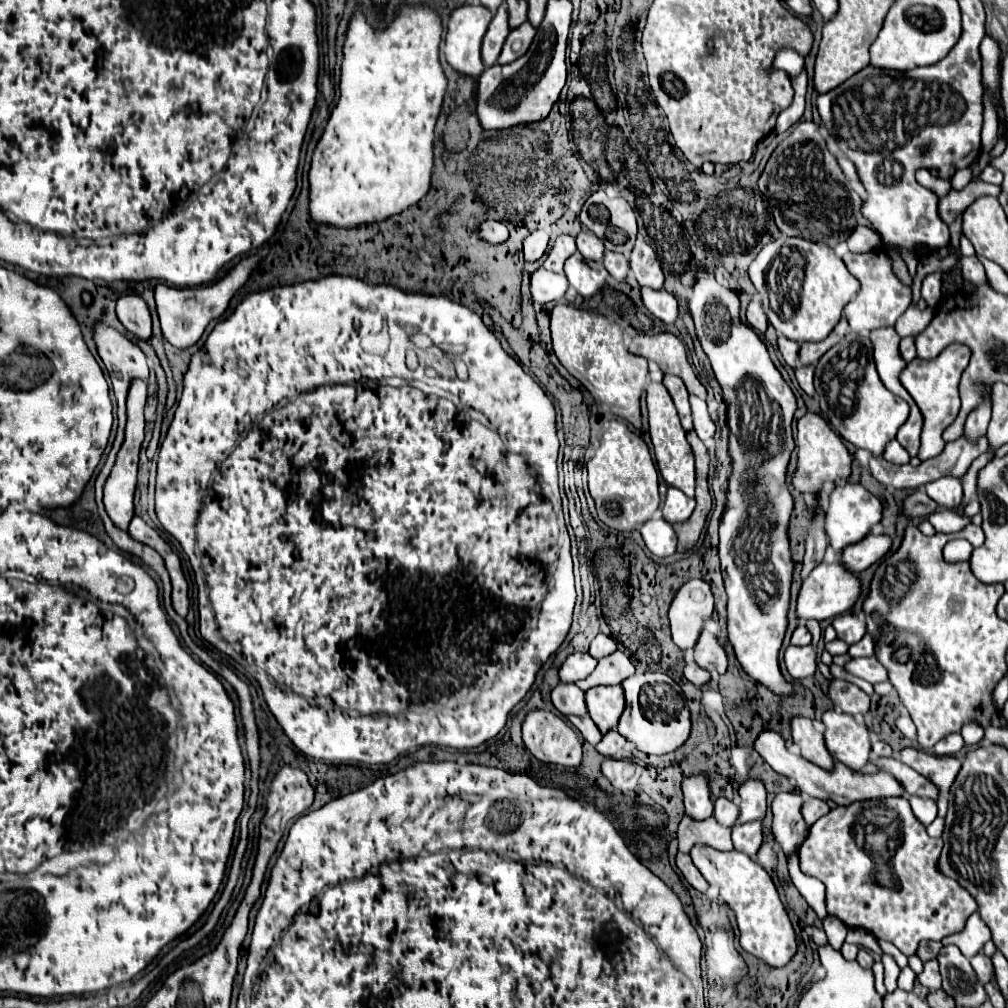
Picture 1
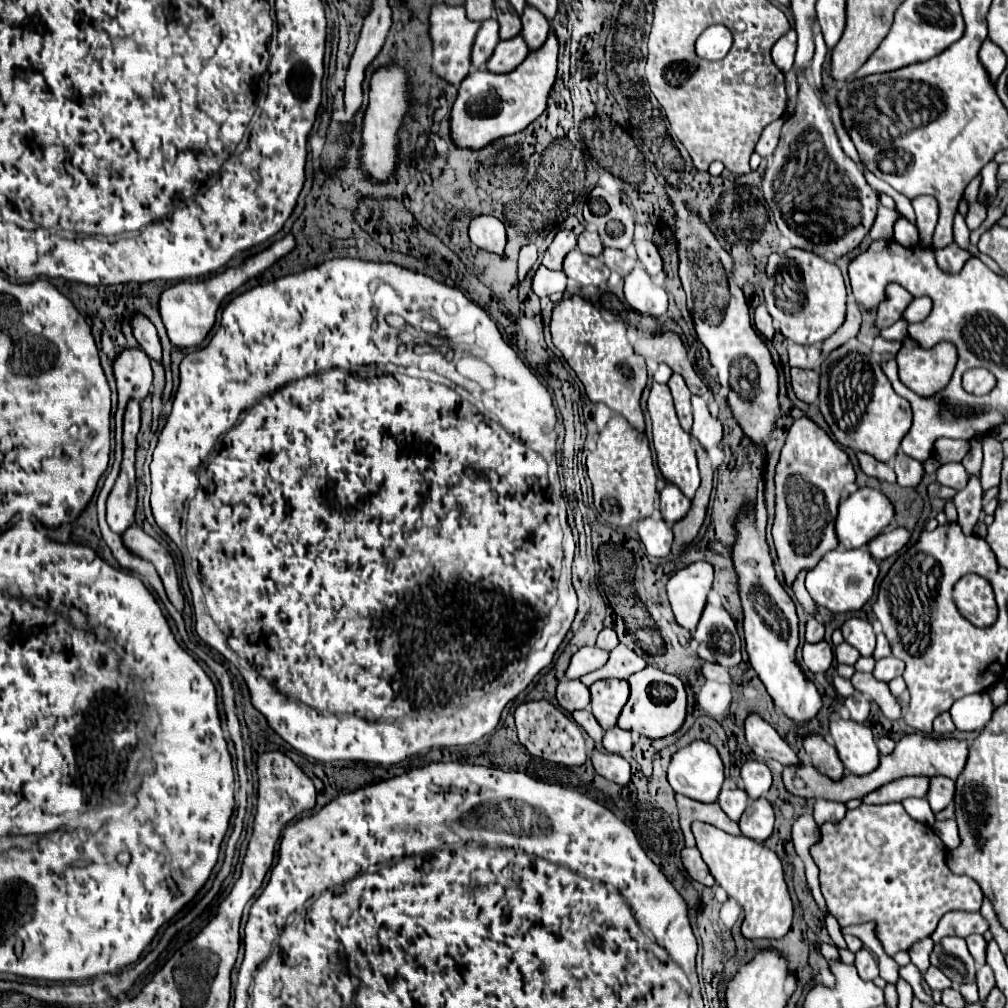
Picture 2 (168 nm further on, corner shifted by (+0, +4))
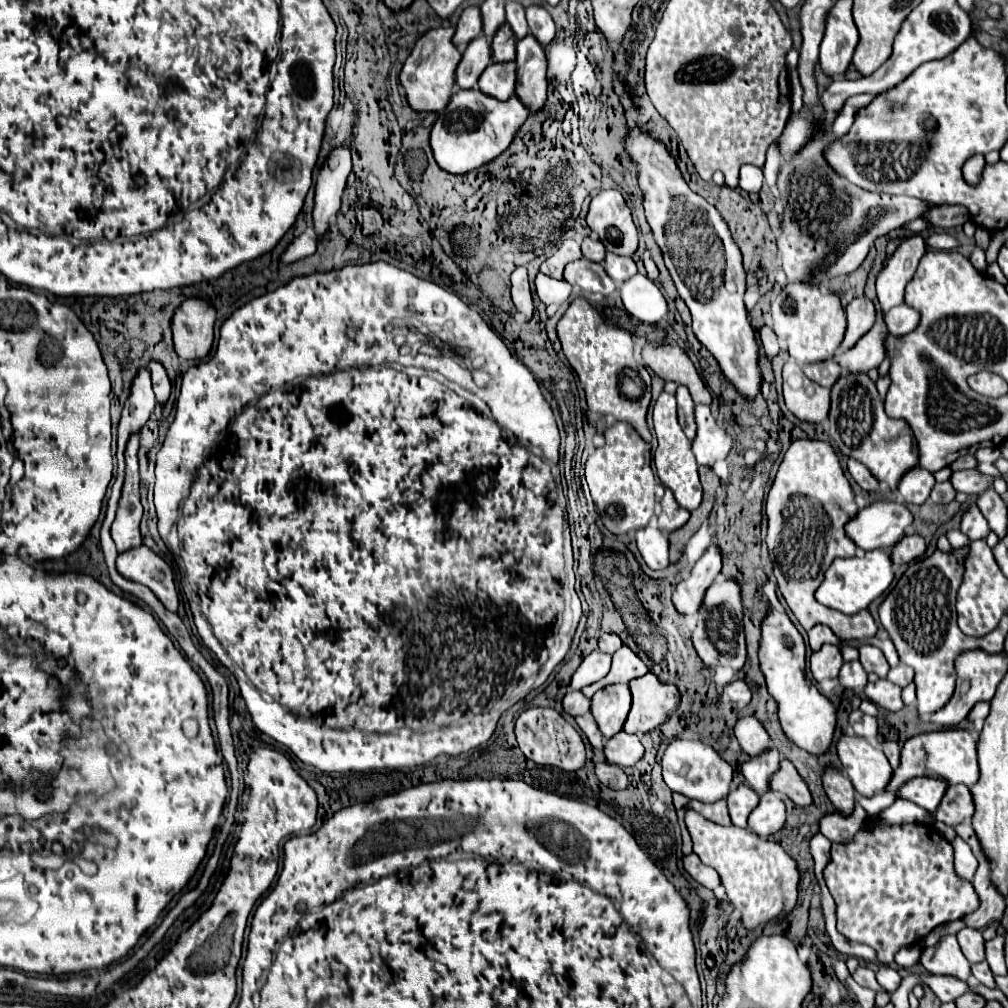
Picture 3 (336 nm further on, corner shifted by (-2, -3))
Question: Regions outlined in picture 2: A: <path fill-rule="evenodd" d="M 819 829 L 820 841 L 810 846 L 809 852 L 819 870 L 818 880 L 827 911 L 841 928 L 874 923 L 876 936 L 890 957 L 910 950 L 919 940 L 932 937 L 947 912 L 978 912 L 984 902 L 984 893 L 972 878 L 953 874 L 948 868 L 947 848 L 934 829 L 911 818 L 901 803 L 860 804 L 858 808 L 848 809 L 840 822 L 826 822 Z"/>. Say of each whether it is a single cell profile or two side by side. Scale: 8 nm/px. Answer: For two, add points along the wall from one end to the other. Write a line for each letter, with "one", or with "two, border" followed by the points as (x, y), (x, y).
A: one

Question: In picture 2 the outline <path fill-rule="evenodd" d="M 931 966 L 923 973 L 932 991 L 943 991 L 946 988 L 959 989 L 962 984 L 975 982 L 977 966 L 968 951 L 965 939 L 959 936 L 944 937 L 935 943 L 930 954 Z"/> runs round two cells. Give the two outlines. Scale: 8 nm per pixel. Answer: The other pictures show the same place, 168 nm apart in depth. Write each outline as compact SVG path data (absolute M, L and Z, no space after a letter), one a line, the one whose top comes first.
M950 935L935 943L930 954L930 963L952 981L952 988L959 989L962 984L975 982L975 960L968 951L965 939L959 936Z
M932 965L924 971L923 981L927 982L928 987L931 988L932 991L941 992L952 986L952 981L947 979L947 976L945 976L939 968Z

